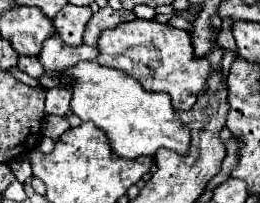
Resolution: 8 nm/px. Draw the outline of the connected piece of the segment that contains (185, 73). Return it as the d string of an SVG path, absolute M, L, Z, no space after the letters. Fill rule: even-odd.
M133 19L123 25L117 25L115 29L103 31L97 49L99 49L97 61L103 67L115 67L127 71L145 87L145 91L169 93L173 109L181 109L181 111L187 111L195 105L199 91L207 87L209 73L221 67L221 57L223 57L223 49L215 47L211 55L207 55L205 59L195 59L191 37L187 31L173 29L171 25L147 21L147 19ZM127 59L131 61L131 65L123 63Z

